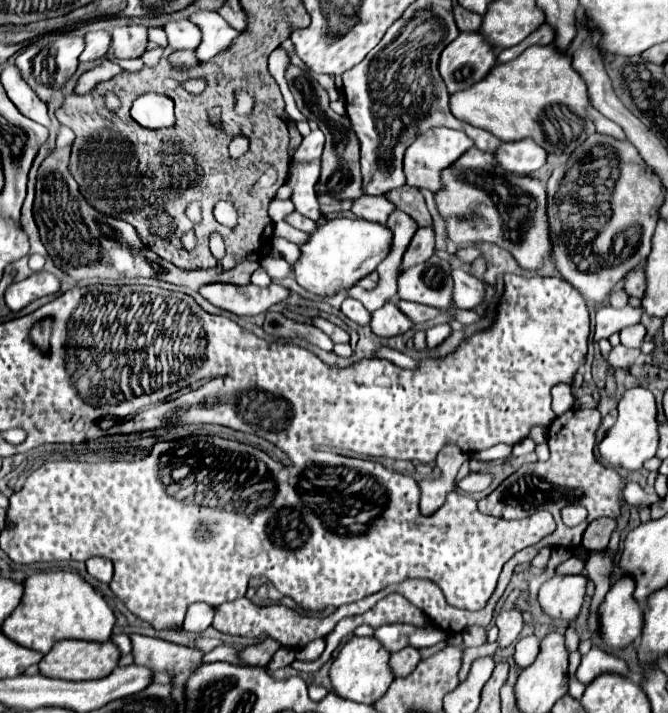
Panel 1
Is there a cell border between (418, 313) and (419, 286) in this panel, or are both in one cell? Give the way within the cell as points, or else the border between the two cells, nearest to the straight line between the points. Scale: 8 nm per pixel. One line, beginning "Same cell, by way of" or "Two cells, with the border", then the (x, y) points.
Two cells, with the border (397, 299), (412, 301), (415, 303), (422, 303), (423, 305), (428, 305), (431, 307), (442, 309), (443, 311)

